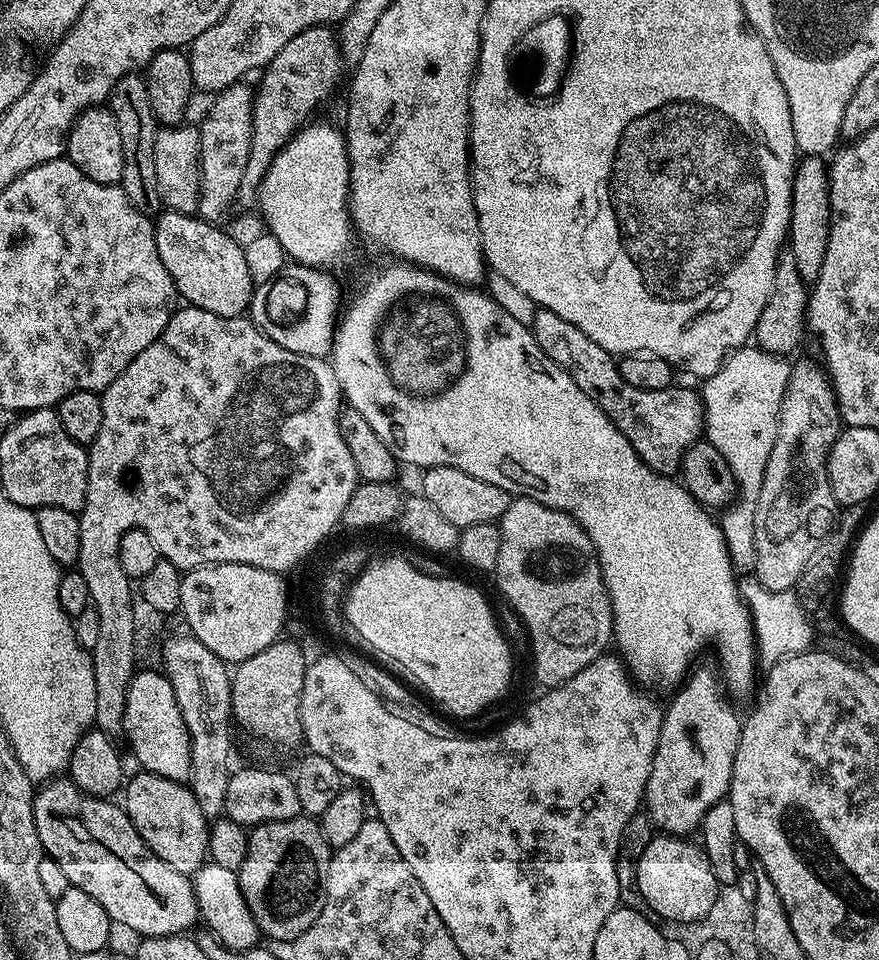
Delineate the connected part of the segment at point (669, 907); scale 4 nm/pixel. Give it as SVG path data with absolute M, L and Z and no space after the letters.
M667 834L653 835L638 862L637 882L634 888L635 891L640 891L641 898L648 903L647 911L653 917L661 916L662 919L673 920L676 924L692 924L695 920L703 921L714 904L718 889L714 870L710 870L710 862L706 858L703 847L696 842L691 844L690 841L691 839L688 838Z

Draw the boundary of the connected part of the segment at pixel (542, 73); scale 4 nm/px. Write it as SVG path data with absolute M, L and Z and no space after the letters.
M554 15L542 18L518 42L518 60L524 63L524 70L519 72L519 89L532 101L553 101L562 86L568 85L568 76L575 68L576 51L579 51L580 33L574 18L568 15Z

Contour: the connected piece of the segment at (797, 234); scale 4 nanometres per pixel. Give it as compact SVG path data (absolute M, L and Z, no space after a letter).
M804 156L797 163L792 176L792 205L786 248L794 254L794 262L798 262L798 274L802 274L805 284L809 286L816 283L818 274L822 274L822 261L826 258L826 246L830 242L832 207L828 169L829 165L821 157Z

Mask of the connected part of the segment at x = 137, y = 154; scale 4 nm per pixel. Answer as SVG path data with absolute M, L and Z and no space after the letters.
M140 74L122 77L112 88L110 107L114 122L118 122L118 134L122 134L122 178L119 187L123 188L126 198L130 198L132 205L142 215L155 218L162 211L158 174L154 167L154 138L158 123L151 112L145 77Z

